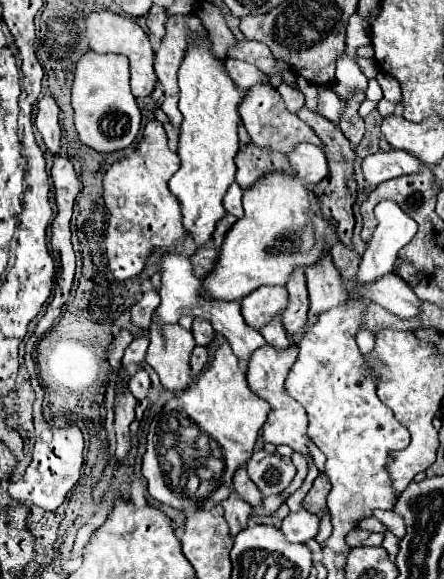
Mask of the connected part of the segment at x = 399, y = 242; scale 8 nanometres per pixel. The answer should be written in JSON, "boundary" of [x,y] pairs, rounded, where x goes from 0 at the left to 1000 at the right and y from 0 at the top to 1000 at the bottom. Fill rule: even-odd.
{"boundary":[[[878,345],[851,349],[847,359],[842,359],[842,373],[851,380],[851,390],[838,401],[838,411],[833,411],[833,418],[824,425],[824,435],[815,442],[815,453],[811,453],[811,466],[802,473],[802,484],[811,484],[811,491],[842,487],[856,477],[883,470],[887,466],[887,449],[892,449],[887,439],[896,439],[901,428],[910,428],[928,415],[928,408],[937,404],[937,383],[892,349],[878,349]]]}

